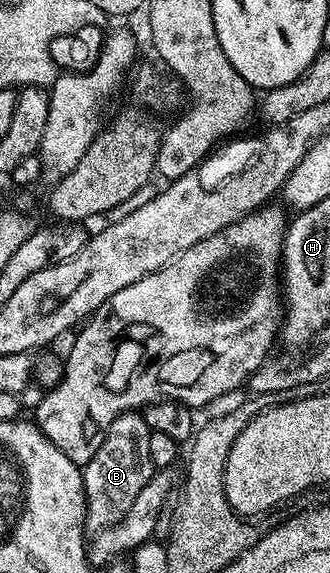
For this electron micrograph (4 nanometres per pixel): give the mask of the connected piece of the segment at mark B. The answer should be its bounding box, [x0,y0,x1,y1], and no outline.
[82,412,153,536]

